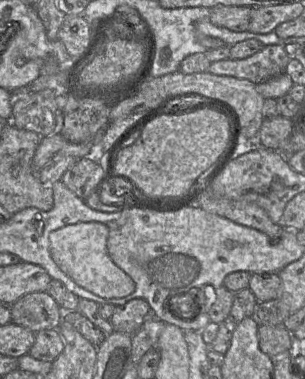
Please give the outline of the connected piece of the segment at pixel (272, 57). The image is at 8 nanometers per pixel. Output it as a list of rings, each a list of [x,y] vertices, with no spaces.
[[[273,44],[244,59],[211,62],[208,71],[215,75],[247,79],[257,85],[285,73],[289,61],[284,47]]]

